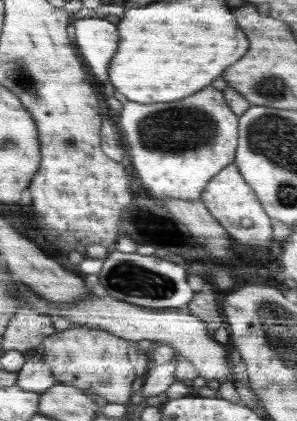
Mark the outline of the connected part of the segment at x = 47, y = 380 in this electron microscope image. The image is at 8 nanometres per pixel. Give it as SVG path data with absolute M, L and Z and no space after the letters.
M27 356L17 374L16 385L29 392L41 394L56 383L51 366L44 357Z

